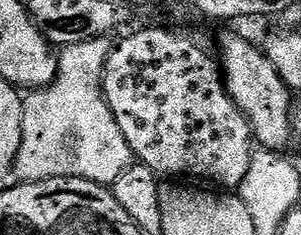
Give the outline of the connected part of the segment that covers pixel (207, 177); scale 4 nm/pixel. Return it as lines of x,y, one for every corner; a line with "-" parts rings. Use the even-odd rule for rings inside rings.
145,27
142,31
137,31
134,35
127,36
121,44
118,42
114,46
113,52
107,57
105,71
101,75
101,94
104,95
107,105
115,117
115,125
119,125
119,130
123,133
123,137
127,137
127,145
131,145
133,158
136,162
141,163
144,167
150,167
157,176
168,177
173,181
184,180
181,178
186,175
189,178
186,180
200,181
205,185
216,185
221,189
240,188
243,177
247,175
247,169
253,160
255,150
253,130
247,121
247,117
239,109
239,105
235,105
235,101
227,93
218,56
214,52
213,55
209,52
208,45
195,32
168,31
165,27

